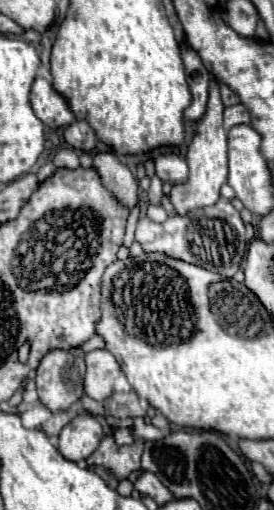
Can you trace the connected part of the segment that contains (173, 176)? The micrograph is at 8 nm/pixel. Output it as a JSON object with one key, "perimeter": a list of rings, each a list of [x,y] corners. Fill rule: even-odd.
{"perimeter":[[[170,153],[156,159],[156,175],[170,185],[184,183],[188,179],[188,165],[182,157]]]}

